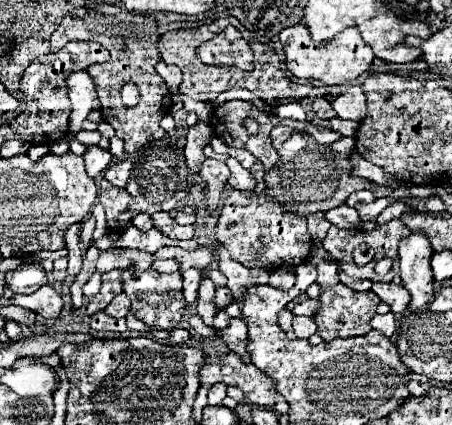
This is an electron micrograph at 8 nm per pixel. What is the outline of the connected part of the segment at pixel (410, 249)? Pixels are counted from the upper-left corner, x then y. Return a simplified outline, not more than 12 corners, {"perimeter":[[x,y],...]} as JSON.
{"perimeter":[[423,232],[399,244],[409,310],[433,300],[433,248]]}

